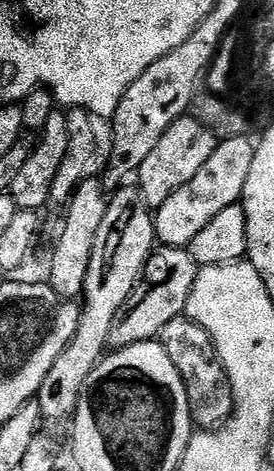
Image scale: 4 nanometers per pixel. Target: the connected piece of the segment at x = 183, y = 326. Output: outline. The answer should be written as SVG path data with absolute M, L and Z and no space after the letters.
M183 316L168 320L168 324L160 328L156 340L164 352L168 352L172 364L176 364L180 380L184 380L184 388L188 392L188 408L195 427L209 432L229 420L234 413L234 393L210 333L188 316Z

